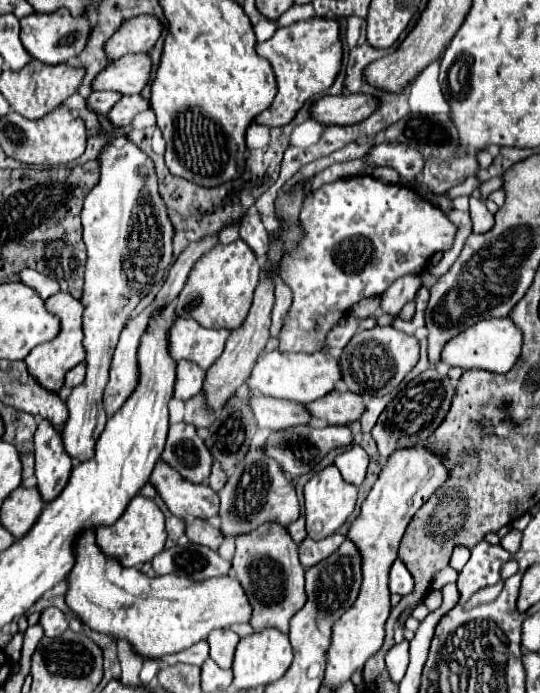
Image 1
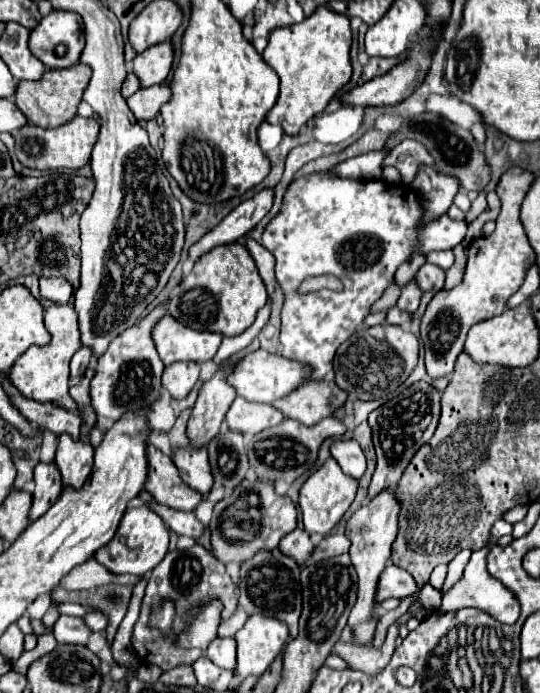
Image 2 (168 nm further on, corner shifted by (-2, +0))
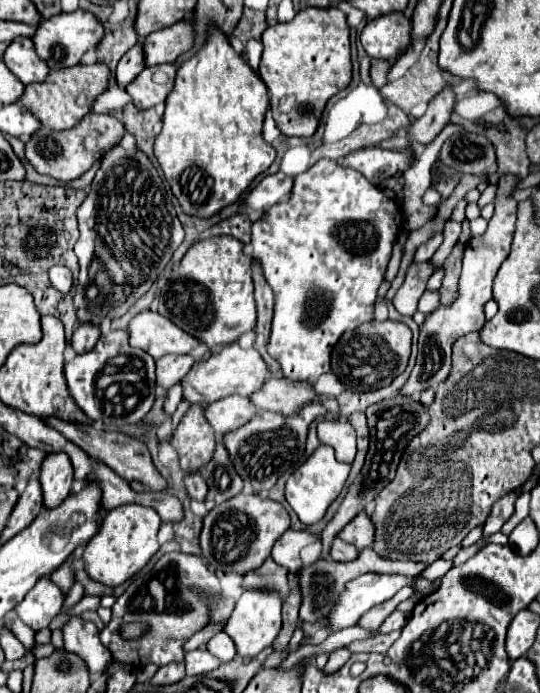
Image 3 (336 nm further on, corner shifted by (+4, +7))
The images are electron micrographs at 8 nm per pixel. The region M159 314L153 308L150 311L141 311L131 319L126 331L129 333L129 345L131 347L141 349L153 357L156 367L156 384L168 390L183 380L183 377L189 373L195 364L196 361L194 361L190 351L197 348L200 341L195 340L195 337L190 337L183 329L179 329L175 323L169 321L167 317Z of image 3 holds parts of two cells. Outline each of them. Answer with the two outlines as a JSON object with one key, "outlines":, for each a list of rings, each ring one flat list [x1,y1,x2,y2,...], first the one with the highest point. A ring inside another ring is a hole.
{"outlines":[[[152,308,150,311,141,311,131,319,126,330,131,347,141,349,157,360,164,355,190,354,200,345,199,340,190,337,167,317,159,314]],[[170,354,155,360,156,384,170,389,183,380,195,362,191,354]]]}

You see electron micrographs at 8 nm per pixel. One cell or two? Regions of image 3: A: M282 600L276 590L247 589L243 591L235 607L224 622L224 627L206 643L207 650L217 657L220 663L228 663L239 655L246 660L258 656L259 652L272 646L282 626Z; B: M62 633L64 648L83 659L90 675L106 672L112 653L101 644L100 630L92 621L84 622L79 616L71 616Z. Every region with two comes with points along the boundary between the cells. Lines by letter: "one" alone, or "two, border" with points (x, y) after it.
A: two, border (221, 630), (234, 643), (235, 651), (238, 654)
B: one

